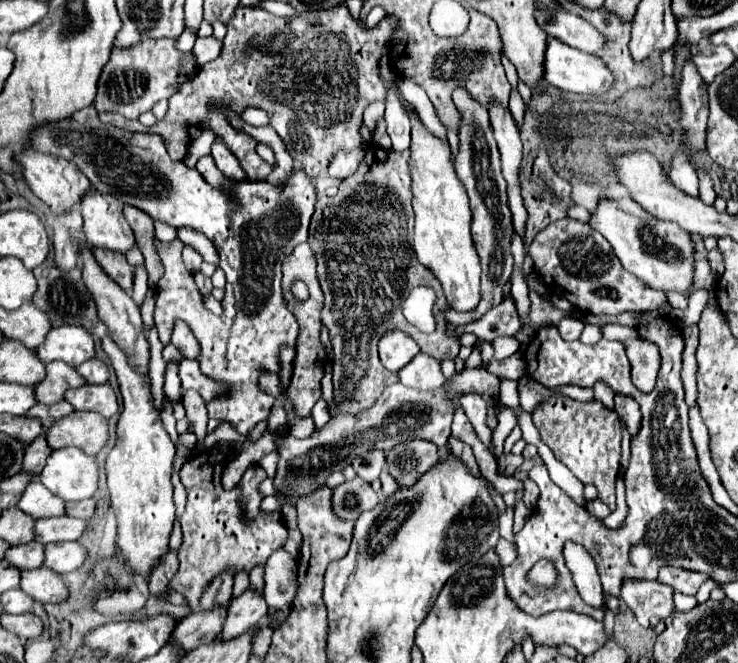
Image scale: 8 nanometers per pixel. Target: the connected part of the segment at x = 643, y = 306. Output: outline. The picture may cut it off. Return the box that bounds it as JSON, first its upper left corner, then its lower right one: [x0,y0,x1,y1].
[529,218,667,314]

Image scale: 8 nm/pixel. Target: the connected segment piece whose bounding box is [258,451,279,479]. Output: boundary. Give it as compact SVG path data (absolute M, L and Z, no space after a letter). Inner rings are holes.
M274 451L264 456L258 464L265 470L267 477L273 479L276 474L278 461L279 454L277 451Z

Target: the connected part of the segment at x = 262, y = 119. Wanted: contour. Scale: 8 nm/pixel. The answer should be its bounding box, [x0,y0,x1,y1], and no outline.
[241,108,269,126]

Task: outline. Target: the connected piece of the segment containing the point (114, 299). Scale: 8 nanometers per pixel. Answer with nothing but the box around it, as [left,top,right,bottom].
[83,248,149,376]

